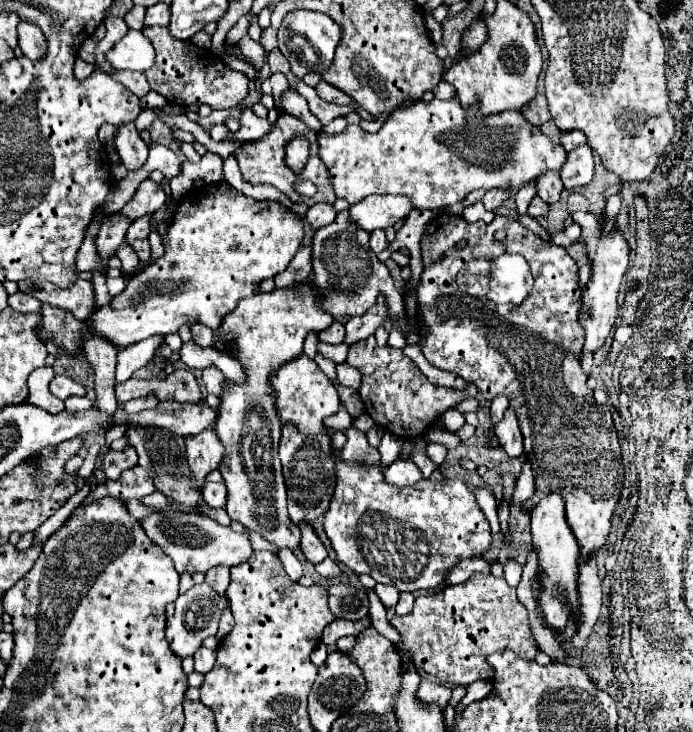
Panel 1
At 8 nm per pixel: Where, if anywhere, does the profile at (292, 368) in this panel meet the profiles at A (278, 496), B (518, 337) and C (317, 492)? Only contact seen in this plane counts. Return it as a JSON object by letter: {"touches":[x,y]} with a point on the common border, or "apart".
{"A":{"touches":[272,389]},"B":"apart","C":{"touches":[301,432]}}

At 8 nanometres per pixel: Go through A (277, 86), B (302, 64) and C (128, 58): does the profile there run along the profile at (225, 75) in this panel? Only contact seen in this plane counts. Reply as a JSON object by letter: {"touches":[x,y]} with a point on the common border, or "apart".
{"A":"apart","B":"apart","C":{"touches":[153,49]}}

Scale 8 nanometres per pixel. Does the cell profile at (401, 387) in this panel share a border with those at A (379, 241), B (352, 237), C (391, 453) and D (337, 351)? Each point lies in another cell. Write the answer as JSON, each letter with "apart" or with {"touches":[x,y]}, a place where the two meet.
{"A":"apart","B":{"touches":[393,347]},"C":{"touches":[395,434]},"D":{"touches":[347,353]}}

